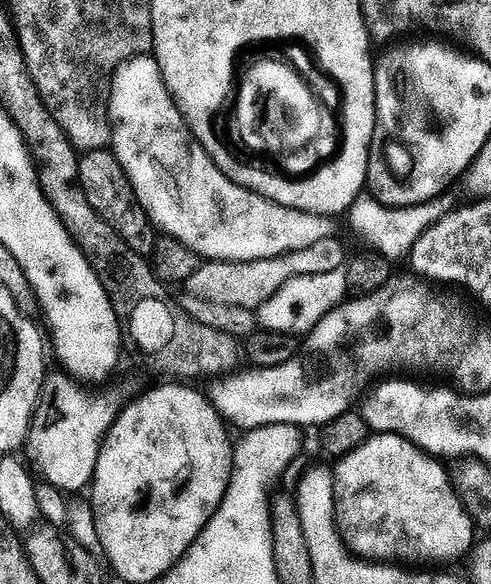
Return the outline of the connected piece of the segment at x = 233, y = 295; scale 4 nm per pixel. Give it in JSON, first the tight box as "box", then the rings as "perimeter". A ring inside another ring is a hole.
{"box":[186,238,350,310],"perimeter":[[[333,238],[326,242],[317,242],[315,246],[306,246],[306,250],[287,252],[287,254],[278,258],[266,258],[265,260],[255,260],[254,262],[209,260],[201,263],[200,268],[190,274],[186,281],[186,292],[187,295],[204,299],[206,302],[216,302],[225,306],[240,306],[259,310],[264,303],[274,298],[275,294],[282,290],[291,279],[294,279],[296,276],[322,275],[341,271],[345,267],[349,256],[350,253],[348,254],[347,250],[344,249],[344,244],[340,241],[340,238]]]}

